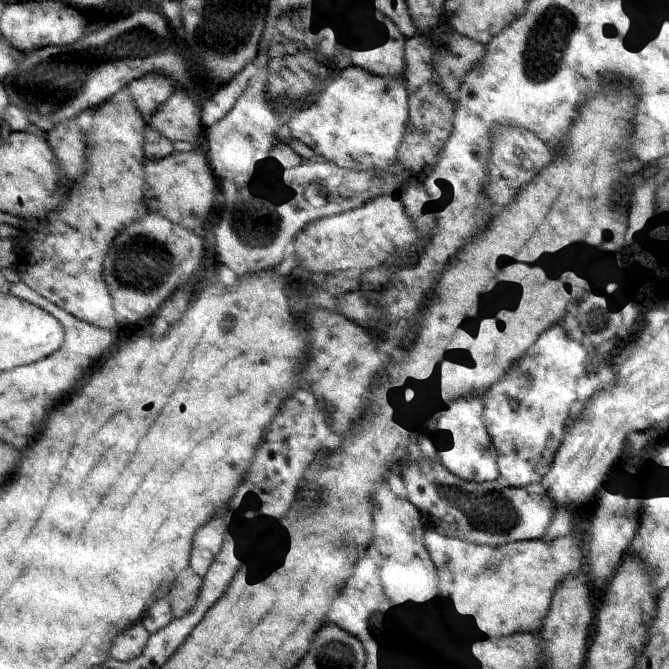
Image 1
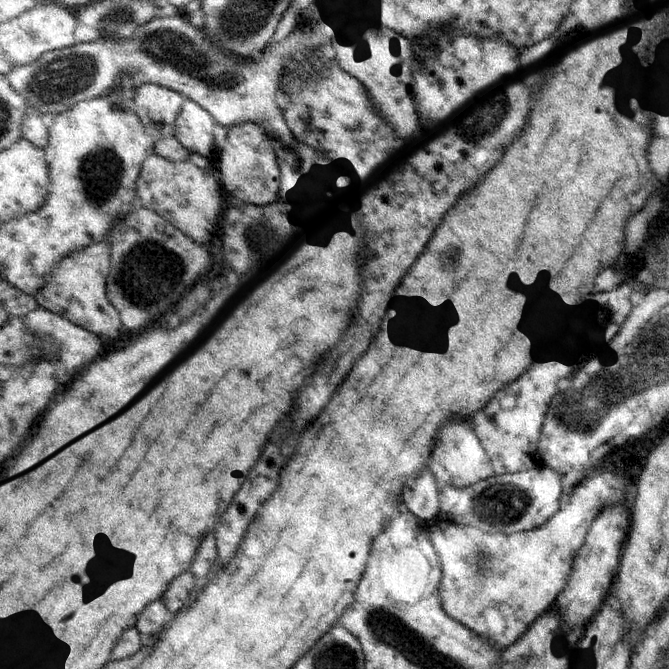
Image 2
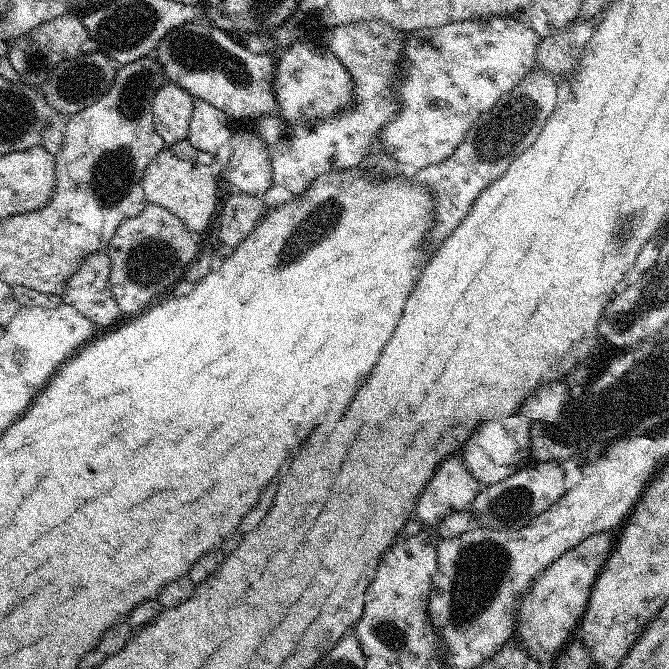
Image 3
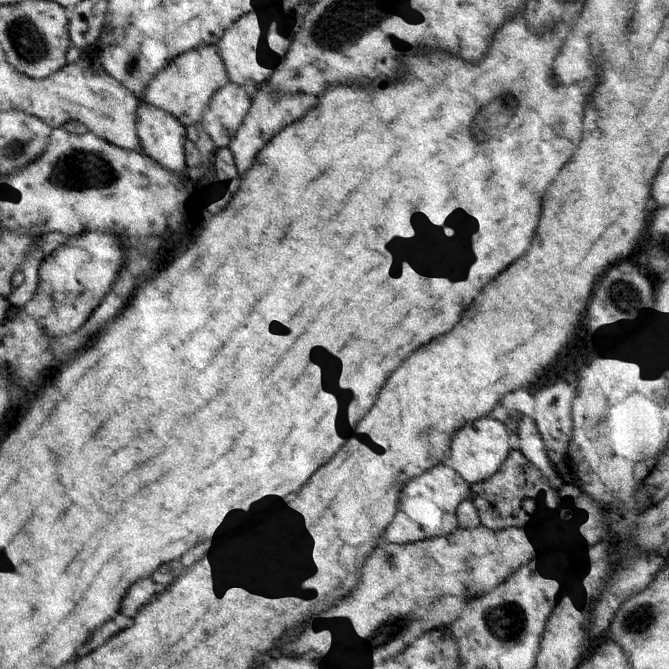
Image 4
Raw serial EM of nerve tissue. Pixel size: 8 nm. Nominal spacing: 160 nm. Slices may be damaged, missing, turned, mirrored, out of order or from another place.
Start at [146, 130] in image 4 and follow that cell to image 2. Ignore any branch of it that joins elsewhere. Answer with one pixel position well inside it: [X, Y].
[157, 106]

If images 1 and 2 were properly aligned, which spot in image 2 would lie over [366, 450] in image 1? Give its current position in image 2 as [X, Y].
[360, 442]

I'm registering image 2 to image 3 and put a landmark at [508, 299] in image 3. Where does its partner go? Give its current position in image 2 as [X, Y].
[496, 290]

